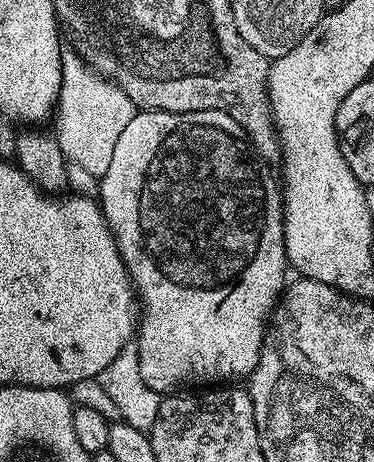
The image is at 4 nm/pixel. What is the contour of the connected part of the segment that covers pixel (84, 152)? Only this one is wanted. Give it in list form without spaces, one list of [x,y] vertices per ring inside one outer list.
[[[65,50],[60,60],[62,81],[54,112],[54,124],[56,123],[54,134],[64,158],[73,168],[81,167],[86,174],[99,177],[106,173],[106,169],[110,169],[118,137],[122,134],[122,129],[130,125],[138,108],[117,83],[97,75],[75,50]]]

